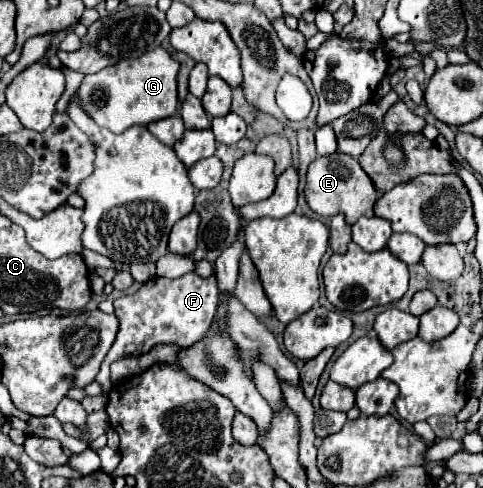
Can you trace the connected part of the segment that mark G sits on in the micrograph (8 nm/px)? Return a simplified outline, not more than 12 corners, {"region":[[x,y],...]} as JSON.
{"region":[[165,48],[85,76],[79,96],[111,132],[177,110]]}

